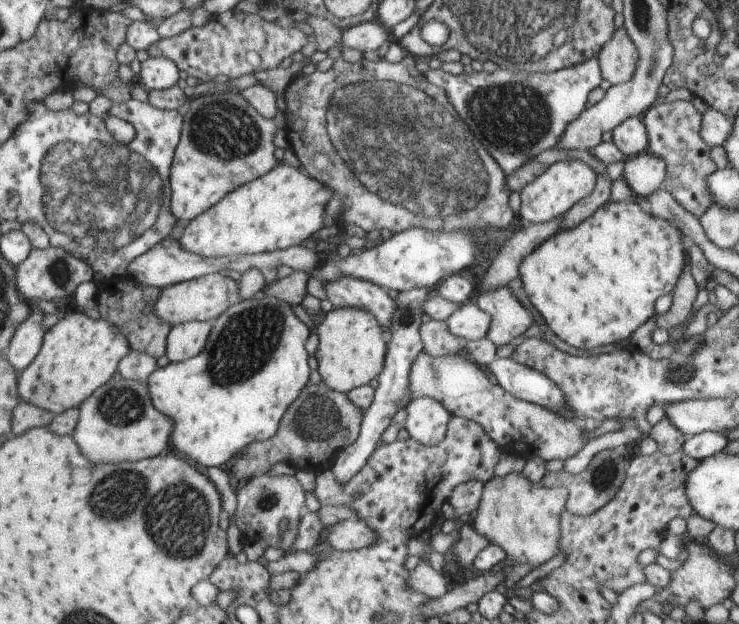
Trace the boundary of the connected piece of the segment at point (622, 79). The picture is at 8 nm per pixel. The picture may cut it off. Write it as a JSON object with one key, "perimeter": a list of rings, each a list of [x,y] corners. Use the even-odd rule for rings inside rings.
{"perimeter":[[[624,27],[601,48],[600,61],[602,78],[612,85],[627,83],[636,74],[640,50]]]}

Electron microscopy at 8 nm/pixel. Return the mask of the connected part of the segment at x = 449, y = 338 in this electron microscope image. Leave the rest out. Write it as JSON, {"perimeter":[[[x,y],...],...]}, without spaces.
{"perimeter":[[[425,318],[419,328],[423,340],[423,350],[431,357],[456,355],[465,351],[467,340],[454,336],[446,321]]]}

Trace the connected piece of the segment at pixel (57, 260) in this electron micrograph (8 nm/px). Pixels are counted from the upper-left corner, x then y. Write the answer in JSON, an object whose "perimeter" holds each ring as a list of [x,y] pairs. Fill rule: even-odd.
{"perimeter":[[[54,244],[44,250],[34,248],[30,258],[18,268],[17,285],[28,302],[30,300],[64,300],[70,294],[76,295],[82,284],[94,281],[96,272],[93,265],[86,259],[71,253],[67,248]]]}

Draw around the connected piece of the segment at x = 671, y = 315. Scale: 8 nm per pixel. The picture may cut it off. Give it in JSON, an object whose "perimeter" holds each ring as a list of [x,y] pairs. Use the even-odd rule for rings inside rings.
{"perimeter":[[[686,264],[680,282],[671,294],[673,296],[672,306],[666,314],[658,315],[657,326],[668,330],[682,324],[692,310],[692,304],[698,296],[698,289],[699,286],[690,272],[690,266]]]}

